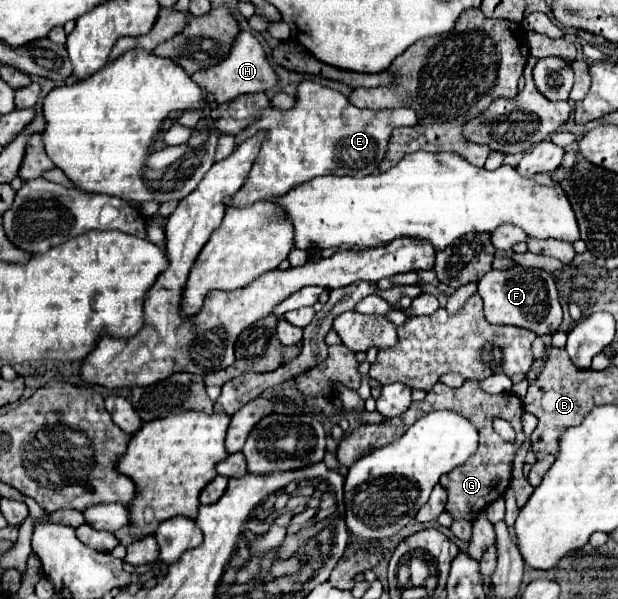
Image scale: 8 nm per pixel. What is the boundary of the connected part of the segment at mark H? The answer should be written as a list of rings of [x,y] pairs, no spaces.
[[[241,32],[237,36],[237,40],[233,42],[233,48],[229,52],[229,58],[225,58],[225,62],[209,68],[209,70],[197,70],[191,76],[201,88],[205,88],[207,92],[215,94],[215,100],[219,104],[229,102],[241,94],[253,94],[253,92],[265,92],[271,88],[277,88],[279,84],[279,76],[275,74],[273,66],[269,64],[265,50],[261,48],[261,42],[251,34],[251,32]]]

